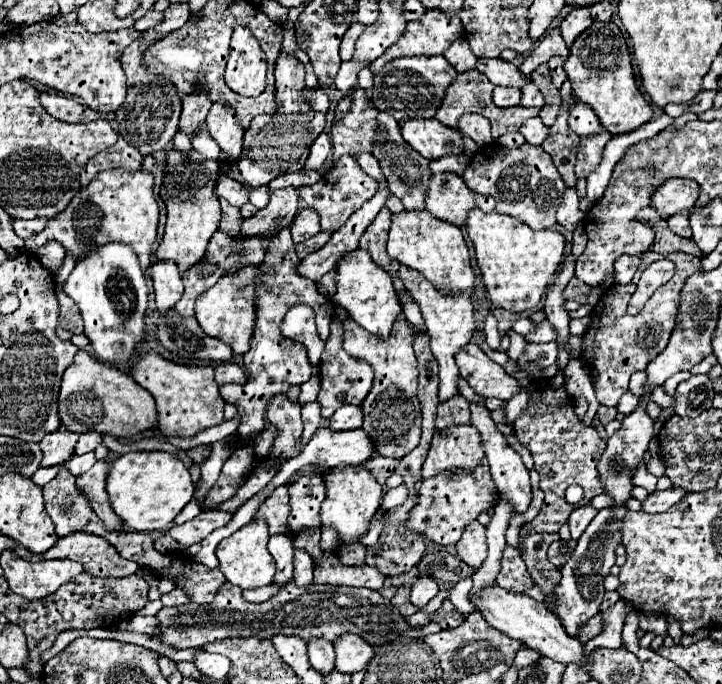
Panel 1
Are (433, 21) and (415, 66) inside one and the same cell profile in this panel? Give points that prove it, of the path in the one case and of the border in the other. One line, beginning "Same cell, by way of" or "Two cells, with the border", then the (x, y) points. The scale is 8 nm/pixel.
Two cells, with the border (374, 76), (378, 75), (378, 73), (380, 73), (380, 71), (390, 61), (396, 60), (400, 57), (433, 57), (436, 55), (443, 55)

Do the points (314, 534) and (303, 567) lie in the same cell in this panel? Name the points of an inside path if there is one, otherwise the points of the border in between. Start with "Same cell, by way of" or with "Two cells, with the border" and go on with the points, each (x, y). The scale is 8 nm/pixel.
Two cells, with the border (295, 548), (303, 549), (304, 551), (306, 551), (306, 553), (308, 553), (310, 557), (313, 557), (315, 565)

